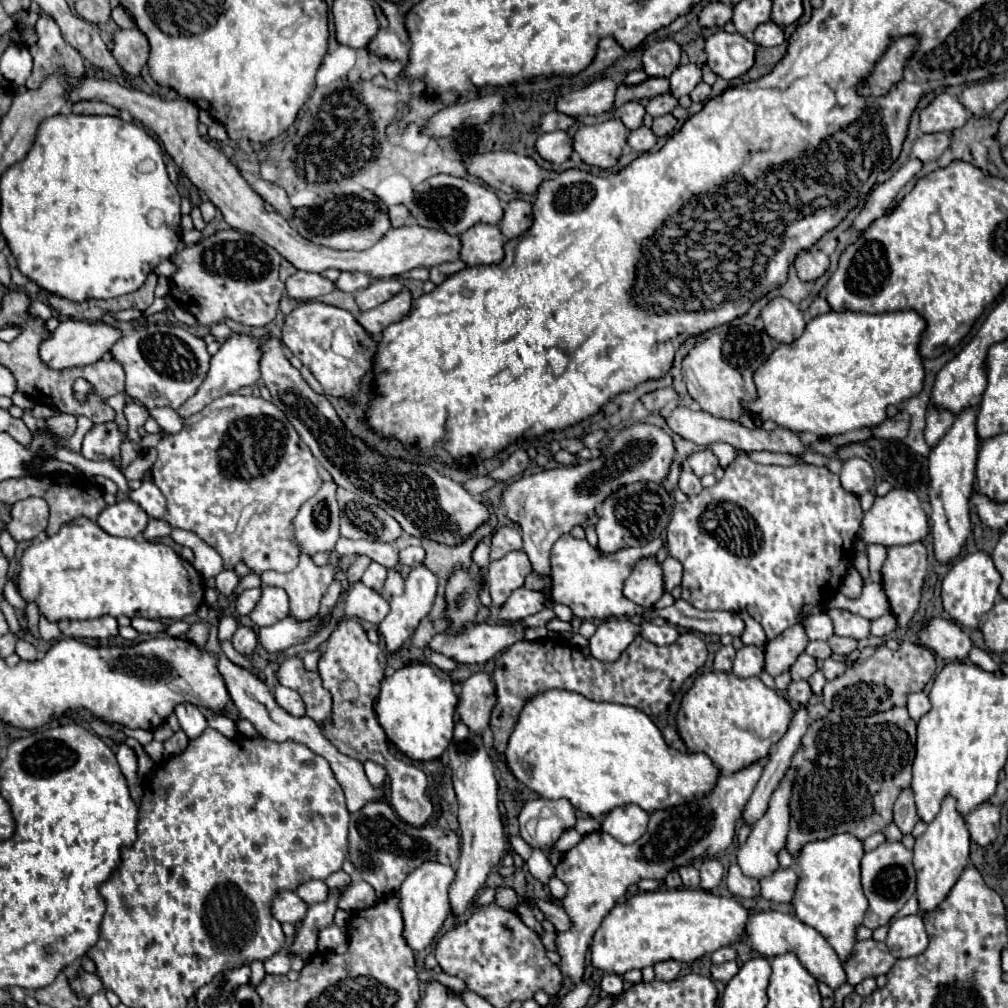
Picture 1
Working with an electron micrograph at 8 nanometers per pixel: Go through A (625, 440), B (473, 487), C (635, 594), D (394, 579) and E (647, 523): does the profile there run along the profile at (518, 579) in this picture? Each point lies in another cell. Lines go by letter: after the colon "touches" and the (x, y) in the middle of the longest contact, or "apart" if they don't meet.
A: touches (529, 560)
B: apart
C: apart
D: apart
E: apart

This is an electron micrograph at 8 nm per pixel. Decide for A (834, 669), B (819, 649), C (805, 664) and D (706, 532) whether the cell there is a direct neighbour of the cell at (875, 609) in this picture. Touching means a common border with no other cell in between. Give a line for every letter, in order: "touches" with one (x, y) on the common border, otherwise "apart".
A: apart
B: apart
C: apart
D: touches (829, 598)

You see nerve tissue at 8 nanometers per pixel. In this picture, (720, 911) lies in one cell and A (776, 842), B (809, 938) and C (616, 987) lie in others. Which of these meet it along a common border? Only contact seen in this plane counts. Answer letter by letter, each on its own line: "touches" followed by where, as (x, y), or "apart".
A: apart
B: touches (747, 923)
C: touches (614, 973)

